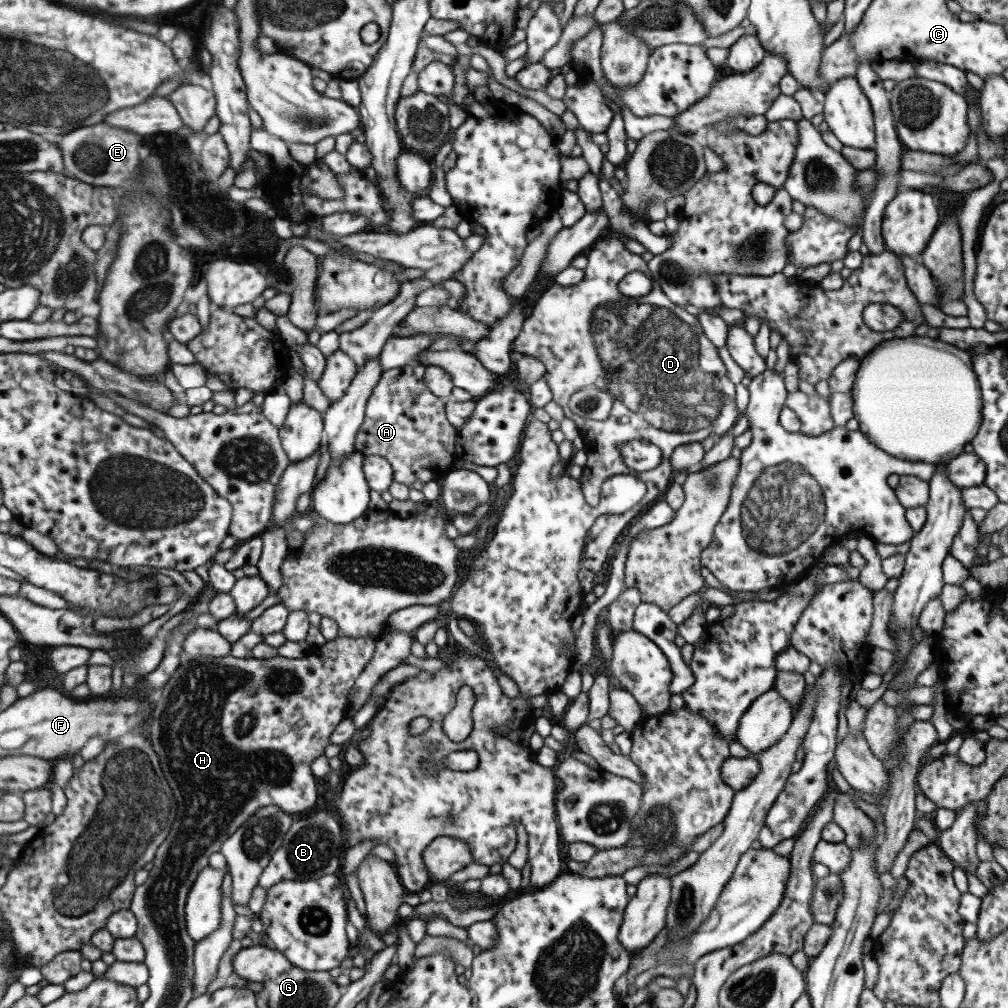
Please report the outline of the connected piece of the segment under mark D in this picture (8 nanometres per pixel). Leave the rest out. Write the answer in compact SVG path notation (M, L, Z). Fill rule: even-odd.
M610 233L605 234L602 241L595 243L587 251L588 264L580 284L566 287L556 284L546 290L532 308L530 316L525 318L511 348L514 352L533 356L544 363L547 368L545 379L553 394L553 401L562 407L564 416L578 426L579 435L584 440L583 449L588 456L578 479L586 502L591 507L598 505L602 482L614 474L632 474L647 486L642 500L630 510L622 514L601 514L589 528L581 560L583 565L578 571L578 582L583 597L593 590L595 573L608 560L610 548L617 544L619 538L628 530L630 520L652 502L661 500L668 485L672 483L672 477L675 475L671 465L673 450L681 444L702 442L710 435L720 437L728 433L742 415L736 406L735 384L725 375L727 370L720 358L719 350L706 338L696 315L688 313L685 307L670 301L655 282L648 296L642 296L638 300L620 296L618 284L629 272L640 271L651 277L647 262L640 254L631 253L626 249L625 239L624 236ZM588 384L595 384L601 389L608 390L613 396L610 414L604 420L582 418L569 408L570 397L576 393L580 394L582 388ZM638 439L652 441L662 451L661 463L654 470L638 472L624 464L621 446Z

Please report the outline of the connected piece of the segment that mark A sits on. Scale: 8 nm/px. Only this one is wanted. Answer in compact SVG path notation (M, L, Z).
M412 361L404 366L383 371L378 384L372 389L365 408L364 423L355 438L356 451L361 451L363 455L386 458L393 468L393 480L408 486L416 480L440 480L454 468L457 460L457 432L448 422L446 400L432 394L423 381L414 377L412 369L415 365L416 362Z

